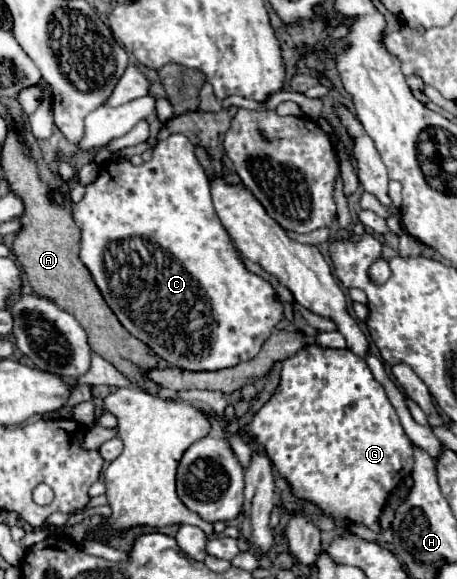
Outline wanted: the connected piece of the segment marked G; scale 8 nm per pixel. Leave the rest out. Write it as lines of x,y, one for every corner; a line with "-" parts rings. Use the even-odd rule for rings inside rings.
307,345
297,355
285,359
277,393
255,413
247,433
255,437
253,443
257,447
267,451
273,467
285,477
297,499
315,503
325,515
349,523
375,523
389,493
413,469
415,447
407,433
403,433
385,389
375,381
365,359
349,349

